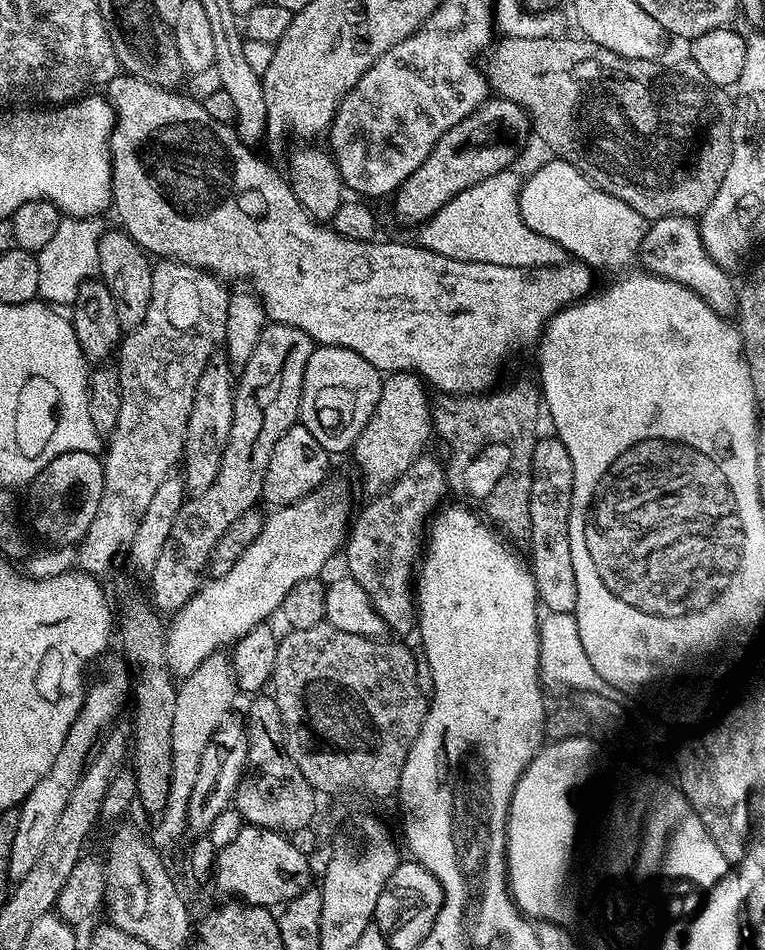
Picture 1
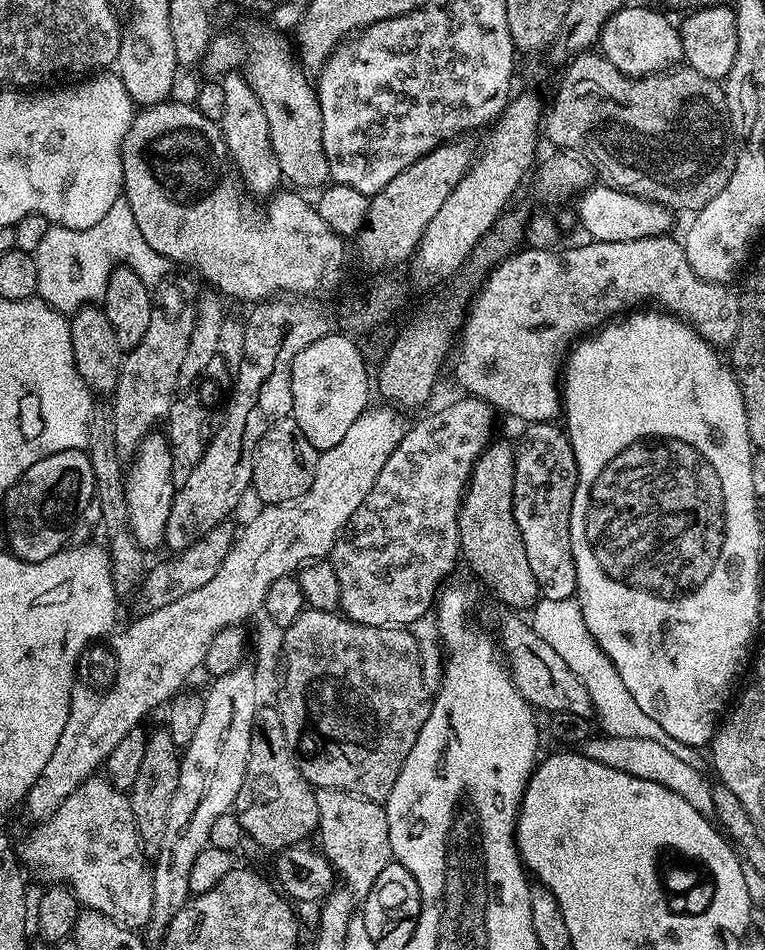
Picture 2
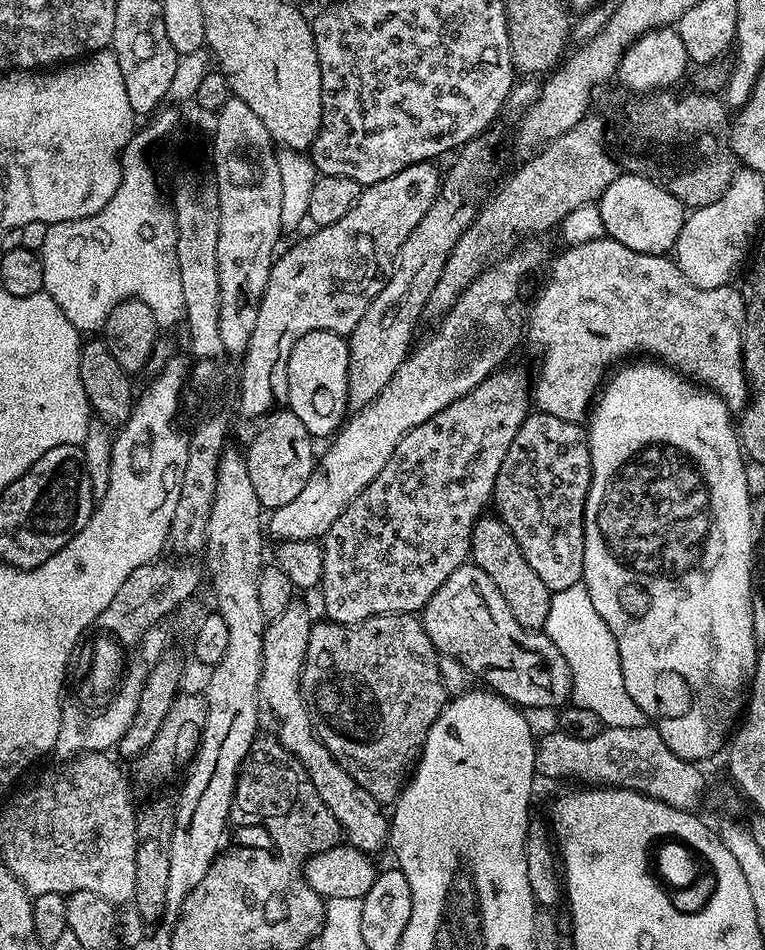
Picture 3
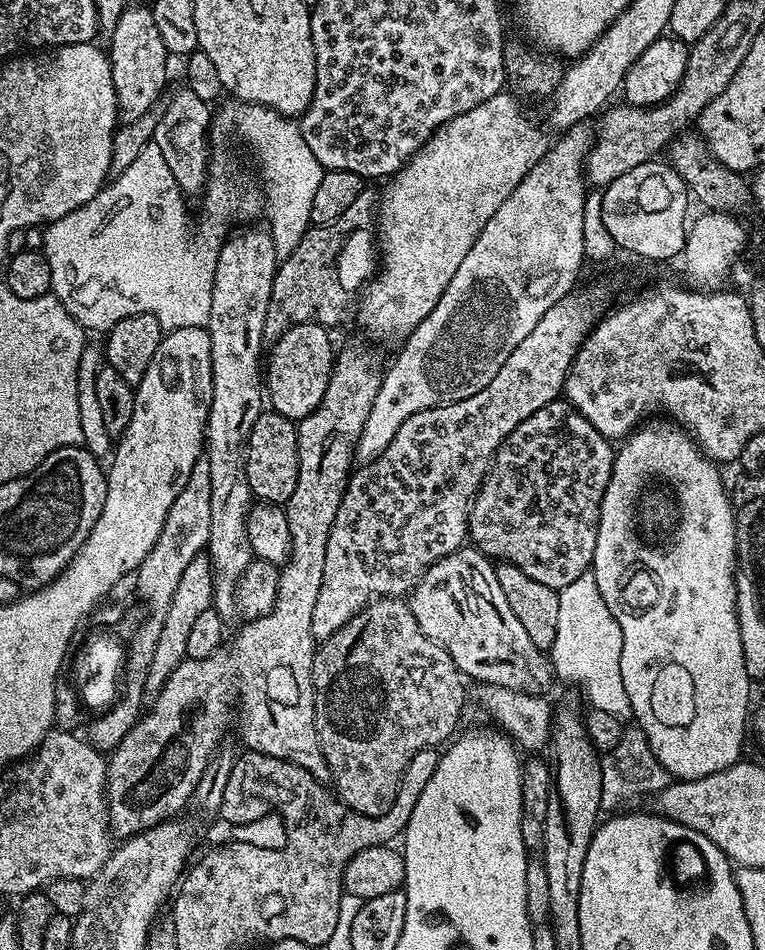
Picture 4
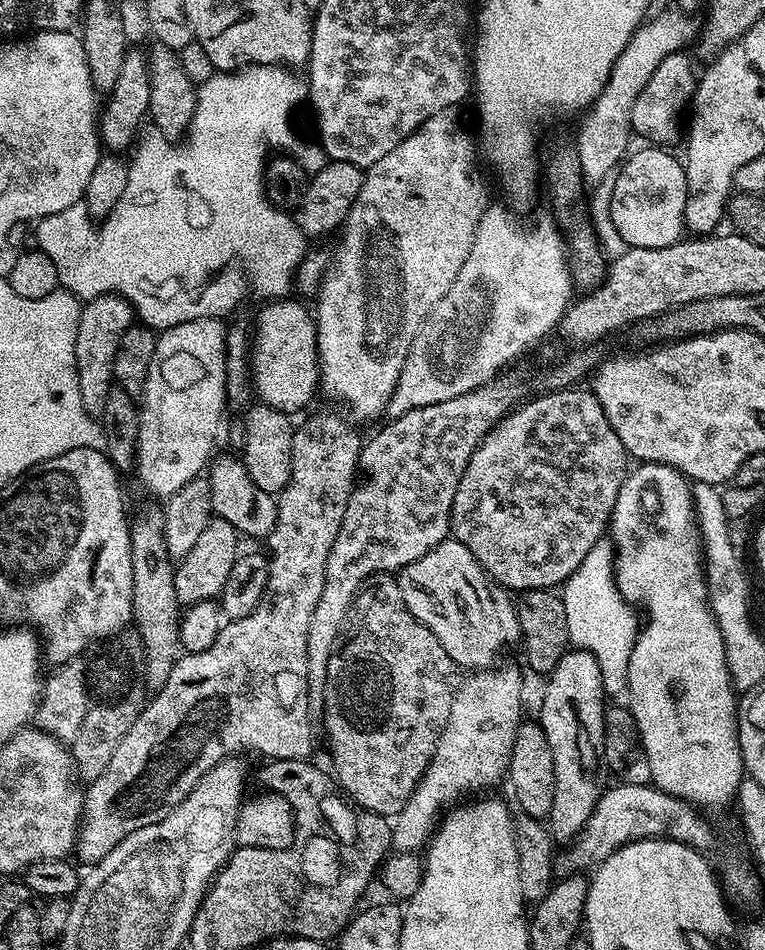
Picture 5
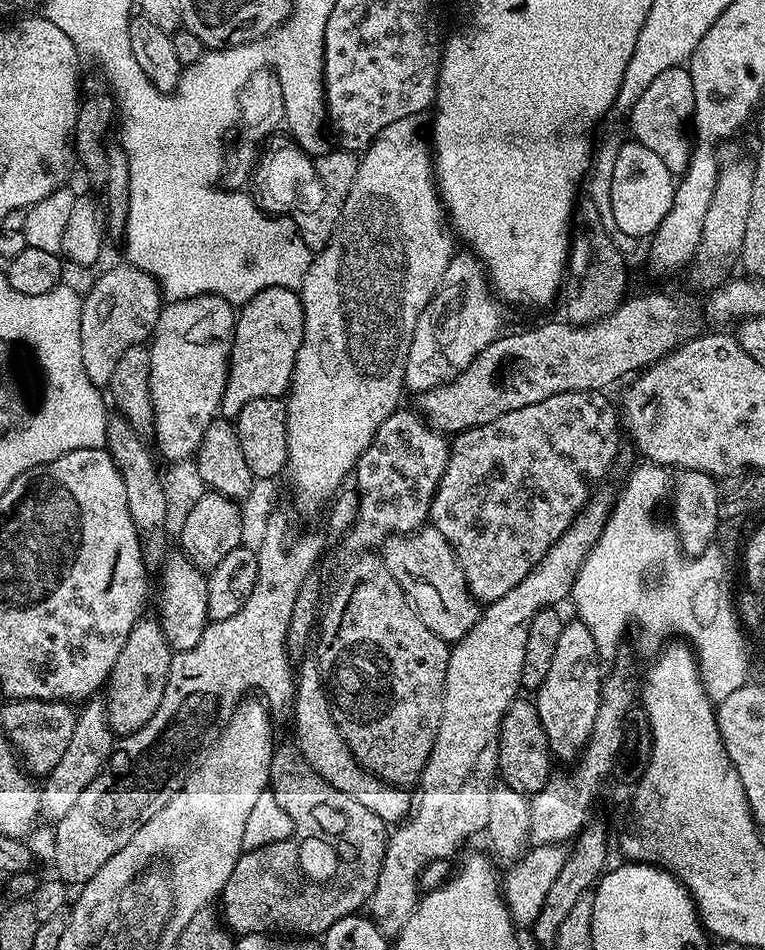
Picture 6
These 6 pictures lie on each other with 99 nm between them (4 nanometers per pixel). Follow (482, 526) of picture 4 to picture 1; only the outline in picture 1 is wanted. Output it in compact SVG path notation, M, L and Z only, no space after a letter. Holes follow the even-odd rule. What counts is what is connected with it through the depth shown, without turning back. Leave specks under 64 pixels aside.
M555 435L537 439L532 459L530 486L530 567L537 601L549 612L575 613L578 584L574 582L574 564L570 558L568 515L574 490L574 466L566 446Z

